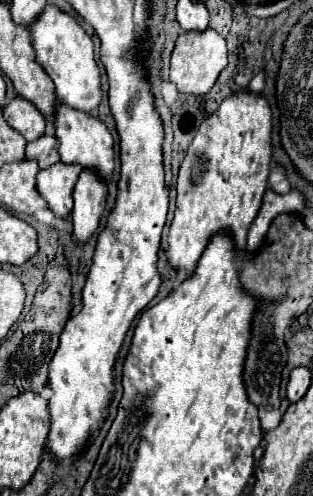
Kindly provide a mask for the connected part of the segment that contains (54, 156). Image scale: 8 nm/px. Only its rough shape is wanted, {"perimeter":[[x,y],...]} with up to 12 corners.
{"perimeter":[[41,135],[27,143],[27,159],[41,169],[59,163],[57,137]]}

